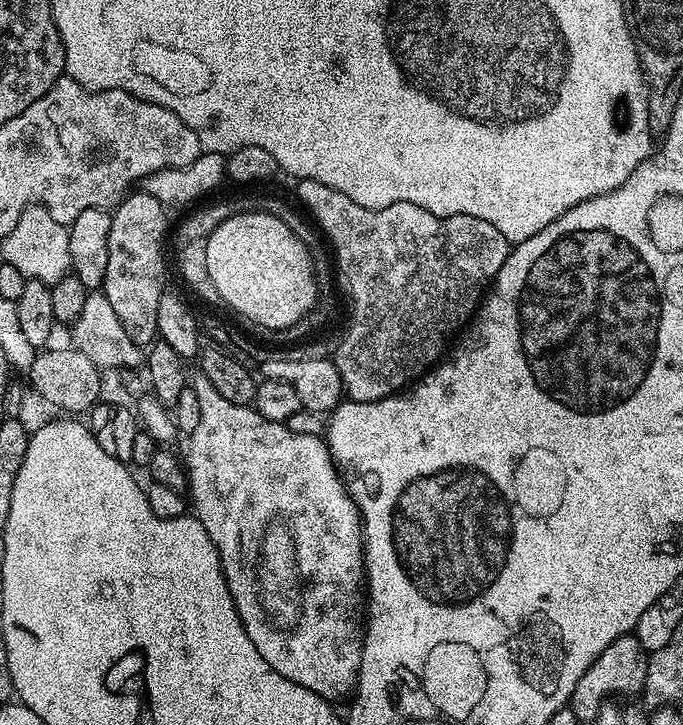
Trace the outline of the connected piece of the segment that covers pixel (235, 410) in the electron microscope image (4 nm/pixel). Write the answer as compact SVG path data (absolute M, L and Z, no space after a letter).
M197 371L194 378L190 380L190 386L197 395L199 401L199 409L204 418L206 418L206 426L194 430L192 435L187 437L188 442L188 460L186 456L186 471L188 473L188 487L190 489L190 508L196 519L202 522L202 526L206 526L206 534L210 534L210 542L214 542L214 546L220 555L222 562L222 570L224 577L228 583L228 589L232 595L234 606L238 610L238 614L242 618L242 626L246 630L246 634L250 634L250 642L254 642L254 650L258 650L258 654L262 654L262 658L266 658L266 662L270 662L270 666L274 670L278 670L278 674L282 674L282 678L290 678L290 682L298 682L298 686L306 686L306 690L314 690L314 694L318 694L322 699L329 702L337 702L343 696L351 697L356 691L356 679L360 676L360 663L362 662L362 646L364 645L364 630L366 627L366 577L364 575L364 537L362 535L362 525L360 522L360 512L356 508L356 503L352 500L352 495L348 493L348 487L344 485L342 473L335 460L332 459L332 452L329 450L327 443L323 439L320 440L312 432L295 432L294 429L288 428L287 423L279 424L278 422L270 422L266 418L262 418L262 414L258 414L256 409L246 404L235 404L234 402L226 402L226 398L222 398L222 394L218 394L218 390L214 390L214 386L210 386L210 380L206 378L206 374Z

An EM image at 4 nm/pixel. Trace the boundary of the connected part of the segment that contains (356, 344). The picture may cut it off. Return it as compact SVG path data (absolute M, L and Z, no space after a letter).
M301 180L295 186L297 187L297 198L308 207L307 215L314 221L315 227L326 237L331 251L336 251L336 264L340 267L345 282L348 283L349 294L352 295L352 321L349 322L348 329L345 330L344 337L341 338L340 345L336 348L336 356L334 355L334 363L340 375L340 381L344 383L344 396L354 402L374 402L387 396L394 396L425 375L445 355L444 343L452 335L455 337L471 321L492 281L496 279L498 270L502 270L502 262L506 262L510 251L508 240L502 238L502 234L498 234L498 230L494 230L494 226L482 218L435 216L430 214L430 210L422 210L422 206L414 206L414 202L394 202L385 208L367 208L358 206L358 202L346 198L346 194L342 194L330 186L322 186L322 182Z

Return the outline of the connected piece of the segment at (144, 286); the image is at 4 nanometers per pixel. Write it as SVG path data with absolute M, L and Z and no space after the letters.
M142 190L133 191L116 205L110 222L110 254L106 261L106 278L103 293L114 306L114 314L118 314L118 322L122 322L122 330L130 337L130 342L148 346L157 339L156 323L158 322L158 298L166 290L164 284L164 235L168 232L168 216L166 205L158 202L150 194Z

